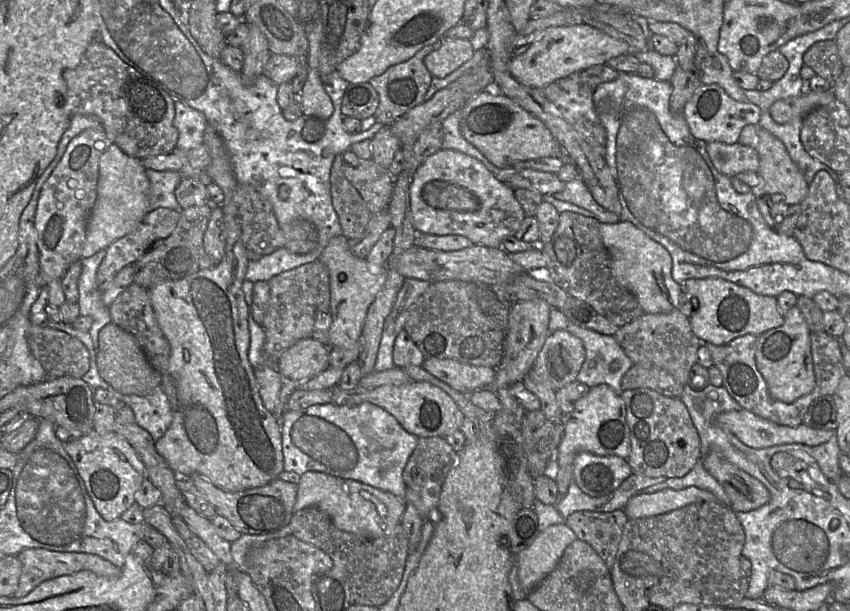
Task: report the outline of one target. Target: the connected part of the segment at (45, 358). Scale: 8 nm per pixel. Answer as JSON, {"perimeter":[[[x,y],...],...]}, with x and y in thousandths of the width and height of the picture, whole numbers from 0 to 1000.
{"perimeter":[[[35,532],[32,558],[36,579],[58,617],[96,619],[105,604],[105,576],[80,545],[49,532]]]}

